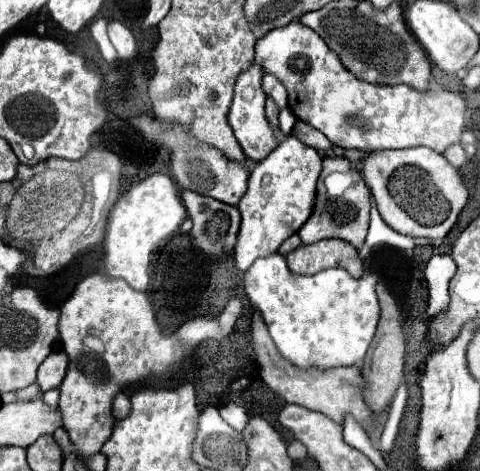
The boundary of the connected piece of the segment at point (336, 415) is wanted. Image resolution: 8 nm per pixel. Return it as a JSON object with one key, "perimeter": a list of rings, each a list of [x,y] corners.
{"perimeter":[[[252,315],[252,341],[254,341],[254,347],[256,347],[256,361],[260,365],[262,381],[274,393],[278,393],[286,403],[296,403],[296,405],[308,407],[312,411],[320,411],[336,423],[344,423],[344,417],[352,415],[366,429],[372,443],[378,443],[382,429],[384,429],[384,423],[386,423],[386,413],[378,415],[366,405],[366,401],[364,401],[366,379],[364,379],[360,367],[338,367],[338,369],[332,369],[332,371],[292,367],[292,363],[288,363],[276,351],[276,345],[272,343],[268,329],[264,327],[264,321],[258,315]]]}

